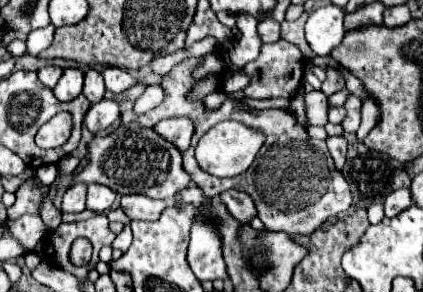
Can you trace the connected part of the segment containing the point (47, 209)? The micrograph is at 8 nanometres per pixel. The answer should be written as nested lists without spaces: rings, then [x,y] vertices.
[[[40,186],[42,194],[44,194],[44,202],[42,202],[40,216],[47,231],[55,230],[62,222],[62,212],[55,208],[48,198],[48,186]]]

